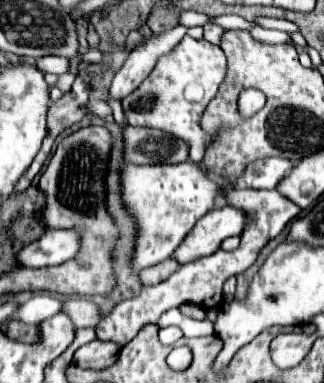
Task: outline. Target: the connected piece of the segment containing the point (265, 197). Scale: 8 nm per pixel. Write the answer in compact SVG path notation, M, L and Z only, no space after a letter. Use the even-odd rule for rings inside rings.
M237 189L237 191L233 191L233 195L229 195L227 203L233 207L241 207L243 211L249 211L249 215L253 215L253 223L249 223L249 227L245 227L245 231L241 233L241 245L231 253L221 253L221 249L219 249L213 255L185 263L169 279L165 279L157 285L149 285L141 291L139 297L133 297L133 299L127 299L127 301L121 301L119 305L115 305L113 311L109 315L105 315L101 319L101 323L95 327L99 341L113 341L119 347L123 347L125 343L129 343L129 339L133 339L137 335L137 331L143 325L157 323L161 313L165 313L171 307L179 307L183 303L193 303L203 309L213 309L213 307L221 305L223 303L223 291L221 291L223 283L231 275L239 275L247 267L251 267L255 263L259 251L265 247L265 243L275 239L285 229L285 225L301 213L301 209L293 201L289 201L285 195L281 195L277 189L261 189L261 191Z

